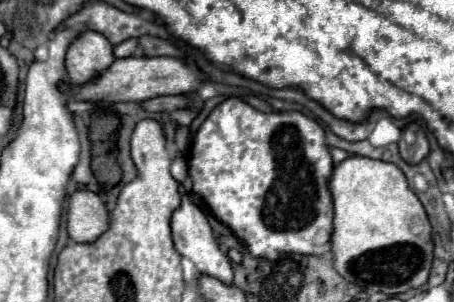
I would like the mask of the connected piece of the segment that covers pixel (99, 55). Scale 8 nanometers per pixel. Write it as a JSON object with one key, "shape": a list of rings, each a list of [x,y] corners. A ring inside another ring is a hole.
{"shape":[[[87,30],[69,46],[65,68],[71,82],[89,82],[89,78],[97,78],[105,66],[111,66],[113,60],[111,42],[103,34]]]}

